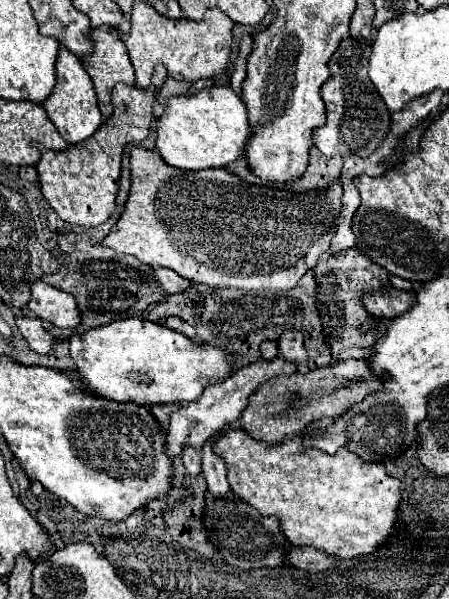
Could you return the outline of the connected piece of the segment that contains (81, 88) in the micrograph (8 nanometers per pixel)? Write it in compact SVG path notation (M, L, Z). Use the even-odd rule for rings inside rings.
M65 47L59 49L55 67L57 67L57 85L53 87L51 95L45 99L43 107L49 115L49 119L53 121L53 125L57 127L59 135L69 145L79 145L79 143L87 141L103 123L101 111L97 107L97 95L95 95L93 83L91 83L87 71L83 69L81 61L71 51L65 51Z

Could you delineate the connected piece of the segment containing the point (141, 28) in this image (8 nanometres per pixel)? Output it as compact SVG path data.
M135 1L131 13L131 31L127 35L123 33L121 39L133 61L137 87L141 89L149 87L153 69L159 63L163 63L169 77L177 81L199 81L199 79L213 79L223 75L231 63L233 27L235 23L219 9L207 11L205 19L199 23L191 19L171 21L171 19L163 19L163 15L159 15L145 1Z

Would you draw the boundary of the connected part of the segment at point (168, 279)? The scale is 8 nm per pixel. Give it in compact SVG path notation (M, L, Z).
M155 267L155 275L157 275L157 281L163 285L163 289L167 293L181 293L181 291L187 291L193 283L183 279L181 275L177 275L175 271L171 269L161 269L161 267Z

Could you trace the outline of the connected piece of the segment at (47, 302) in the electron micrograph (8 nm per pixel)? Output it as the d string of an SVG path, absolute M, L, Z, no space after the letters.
M43 281L33 283L31 301L27 305L39 319L49 321L55 327L75 329L81 323L81 313L73 295L55 289Z

